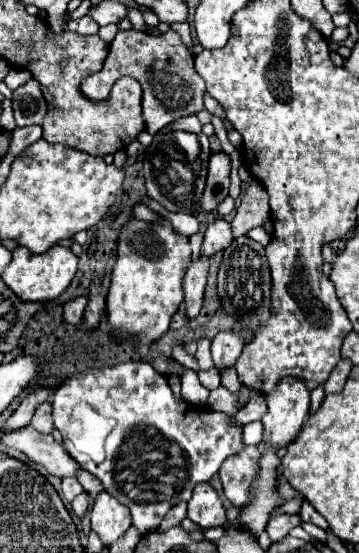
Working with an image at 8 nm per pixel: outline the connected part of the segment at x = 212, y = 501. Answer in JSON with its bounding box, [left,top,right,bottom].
[187,482,227,530]

